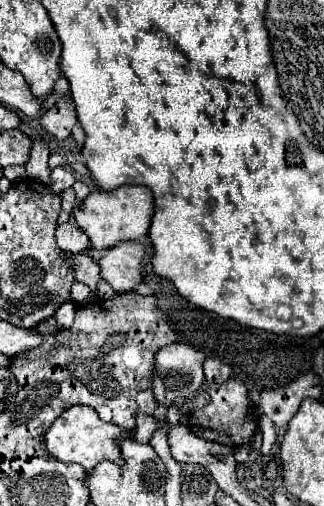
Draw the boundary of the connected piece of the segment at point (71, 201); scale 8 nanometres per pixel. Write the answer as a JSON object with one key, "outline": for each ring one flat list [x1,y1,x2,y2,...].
{"outline":[[69,188,69,190,65,190,65,192,61,194,61,214,59,214,59,218,57,218,59,224,63,224,63,222,69,220,73,206,75,206,75,192,73,192,73,188]]}

